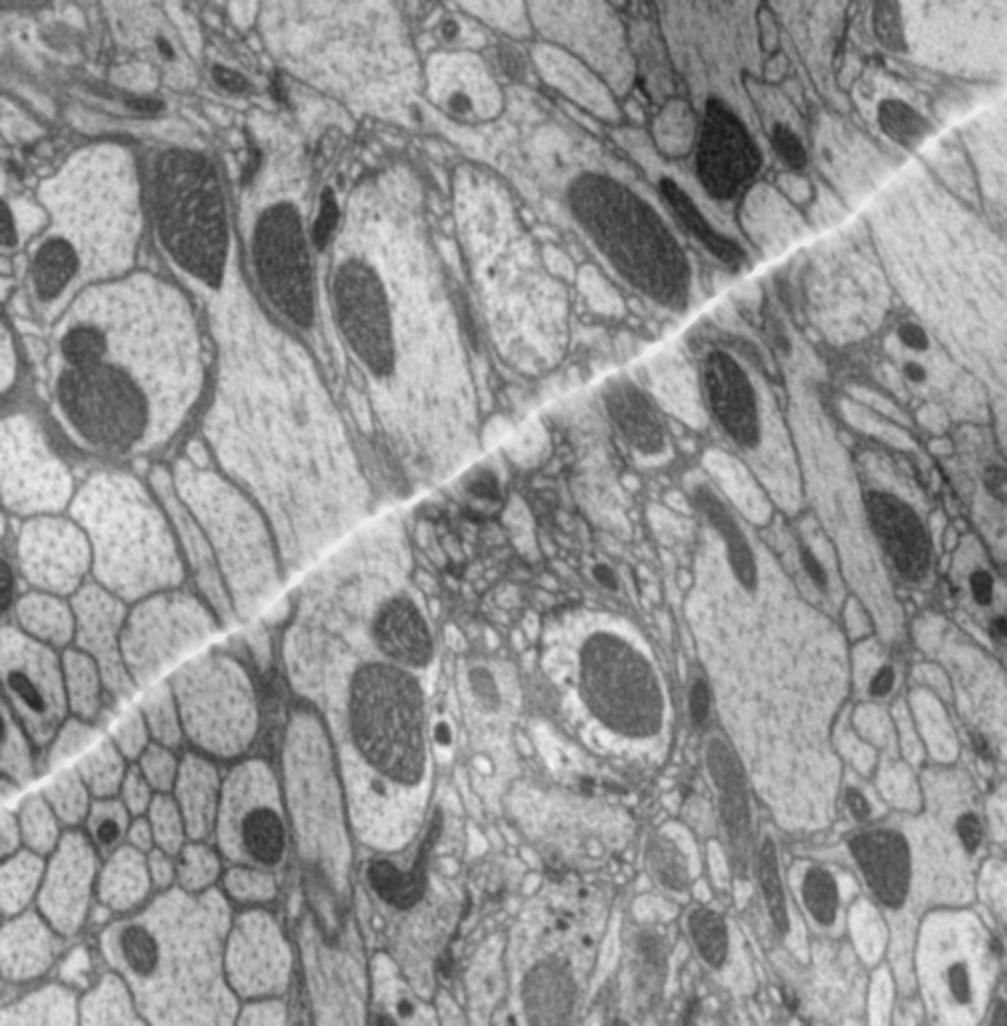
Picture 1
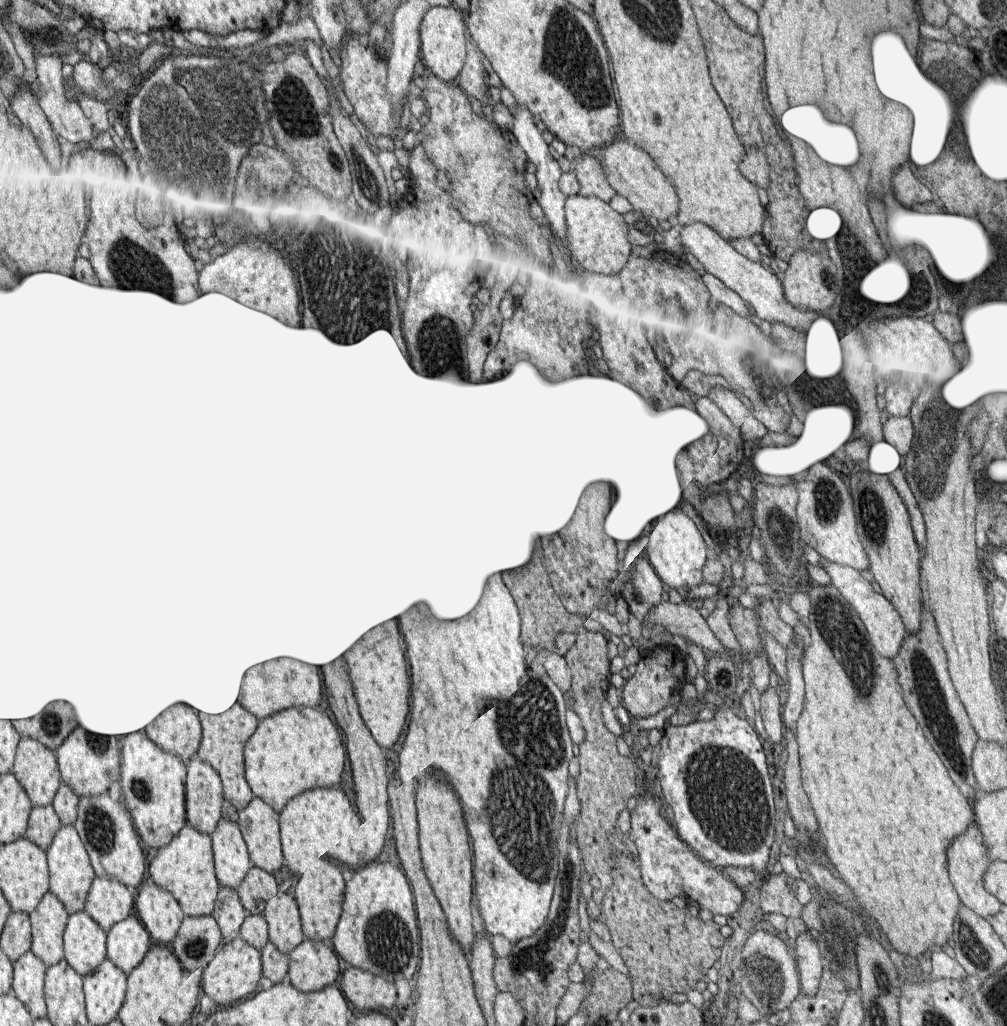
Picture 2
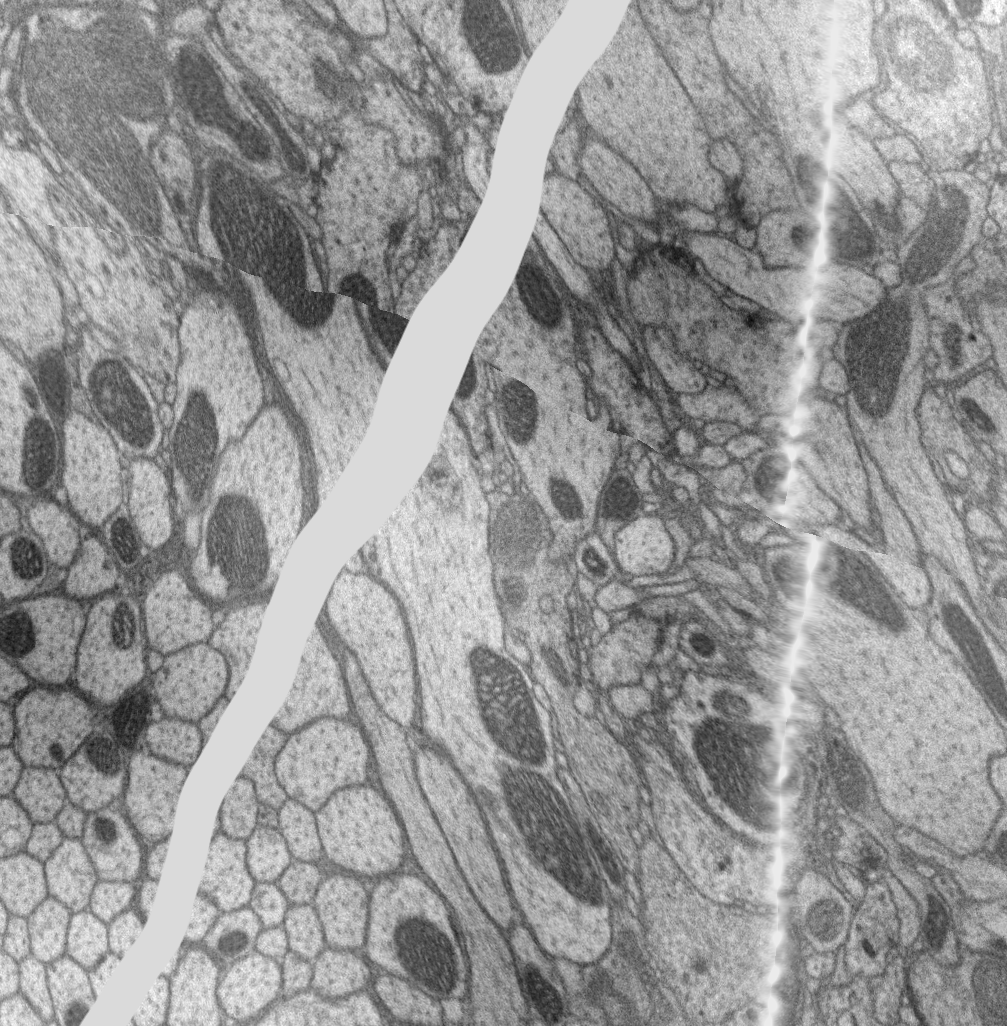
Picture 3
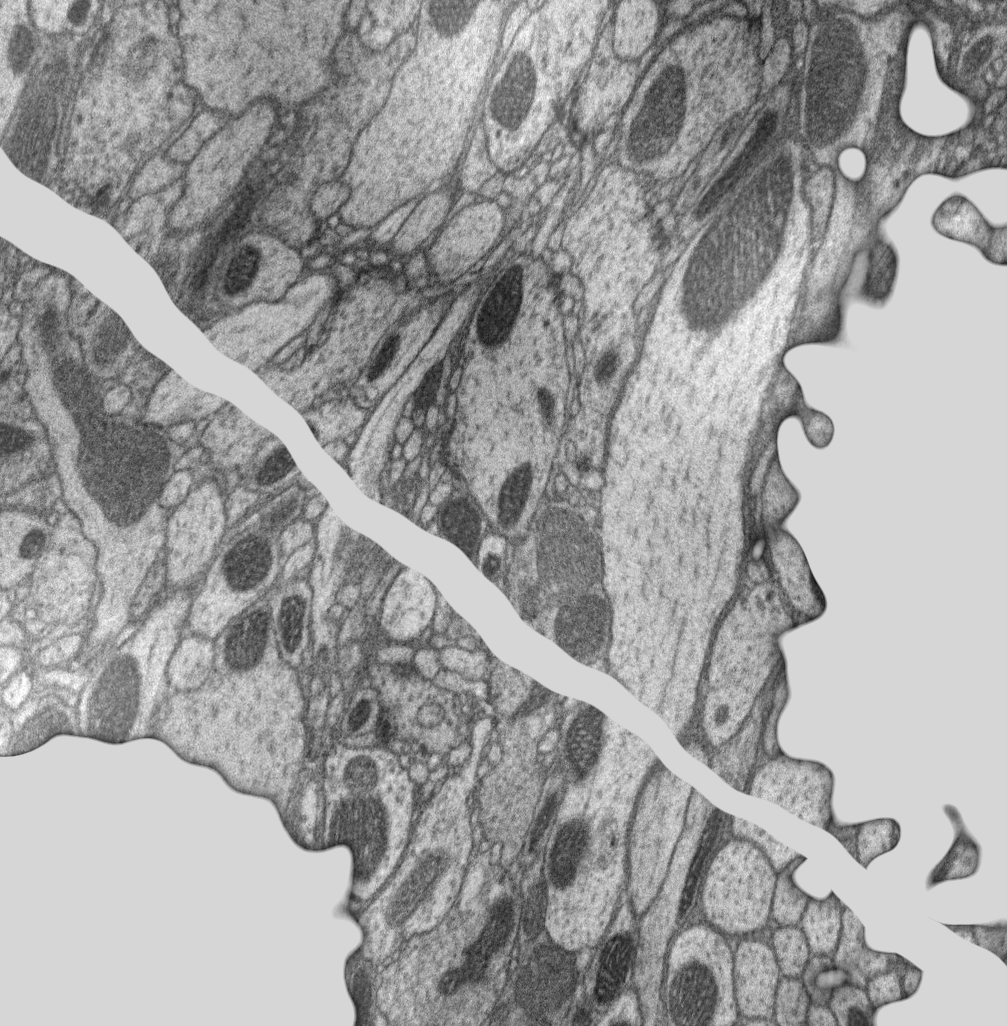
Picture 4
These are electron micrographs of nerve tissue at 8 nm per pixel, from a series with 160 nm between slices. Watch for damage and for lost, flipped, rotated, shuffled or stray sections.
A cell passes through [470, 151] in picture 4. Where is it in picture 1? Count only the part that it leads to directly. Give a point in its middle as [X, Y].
[457, 31]

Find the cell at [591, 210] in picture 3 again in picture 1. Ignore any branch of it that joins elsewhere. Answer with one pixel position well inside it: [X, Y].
[462, 83]

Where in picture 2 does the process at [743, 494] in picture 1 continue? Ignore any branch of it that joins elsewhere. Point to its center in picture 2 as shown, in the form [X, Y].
[885, 628]

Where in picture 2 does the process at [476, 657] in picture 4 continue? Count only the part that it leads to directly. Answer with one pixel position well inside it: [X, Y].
[681, 619]

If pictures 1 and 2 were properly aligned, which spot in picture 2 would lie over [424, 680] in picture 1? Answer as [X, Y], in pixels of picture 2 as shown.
[551, 776]

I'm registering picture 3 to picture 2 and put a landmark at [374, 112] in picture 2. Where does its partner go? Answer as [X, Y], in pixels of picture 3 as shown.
[281, 75]

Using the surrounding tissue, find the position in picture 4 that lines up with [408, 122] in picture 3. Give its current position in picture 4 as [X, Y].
[592, 165]

